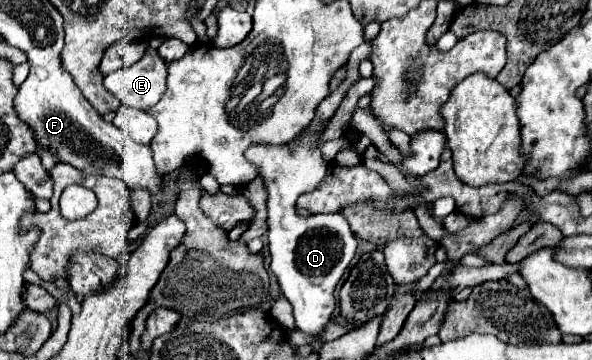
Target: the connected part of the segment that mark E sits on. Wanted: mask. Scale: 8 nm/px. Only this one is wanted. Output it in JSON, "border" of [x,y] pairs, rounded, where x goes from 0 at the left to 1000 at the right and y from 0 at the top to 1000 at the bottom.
{"border":[[[243,153],[226,181],[199,192],[176,214],[176,242],[189,264],[196,264],[203,275],[203,286],[236,303],[236,308],[247,308],[247,303],[260,297],[260,286],[267,286],[267,275],[274,269],[277,236],[280,236],[280,175],[267,153]]]}

